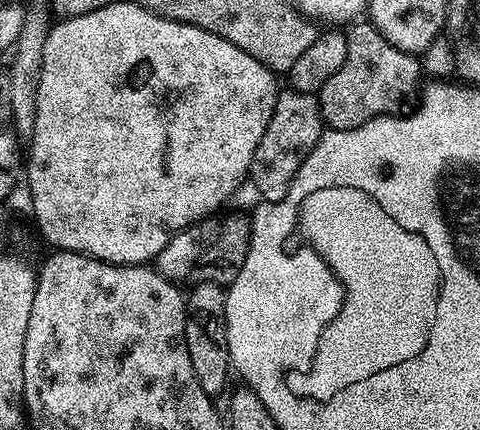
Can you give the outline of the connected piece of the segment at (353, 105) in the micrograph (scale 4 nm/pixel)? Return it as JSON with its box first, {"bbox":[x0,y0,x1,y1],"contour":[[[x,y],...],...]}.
{"bbox":[341,20,423,130],"contour":[[[359,20],[357,38],[345,34],[347,60],[341,74],[341,130],[354,130],[367,120],[384,114],[403,116],[403,106],[395,106],[399,96],[411,90],[413,84],[423,84],[423,71],[416,54],[408,54],[391,44],[368,20]]]}

